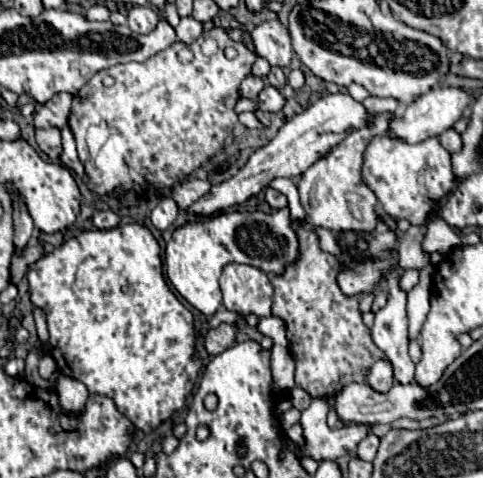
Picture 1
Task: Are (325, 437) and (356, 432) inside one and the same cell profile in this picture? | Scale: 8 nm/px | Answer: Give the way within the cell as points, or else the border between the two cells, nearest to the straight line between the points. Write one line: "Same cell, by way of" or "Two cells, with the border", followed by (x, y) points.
Same cell, by way of (341, 442)

